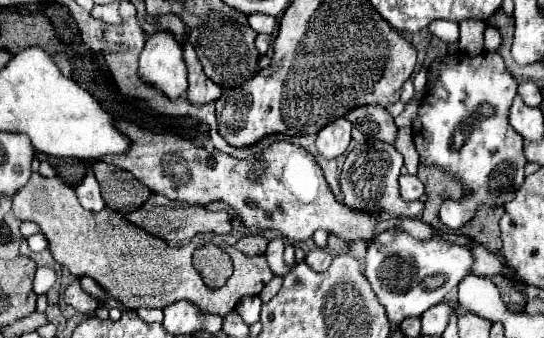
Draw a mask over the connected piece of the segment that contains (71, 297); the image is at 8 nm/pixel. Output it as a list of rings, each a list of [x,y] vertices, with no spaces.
[[[80,279],[75,280],[66,288],[64,298],[68,305],[83,314],[91,314],[100,307],[100,301],[81,288]]]

